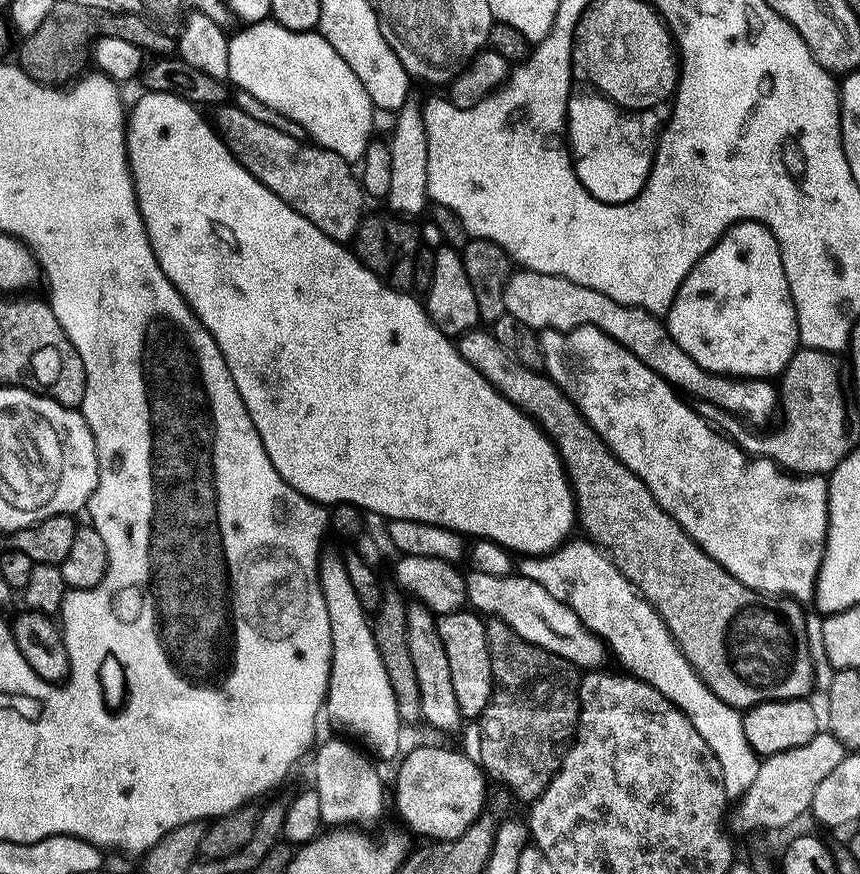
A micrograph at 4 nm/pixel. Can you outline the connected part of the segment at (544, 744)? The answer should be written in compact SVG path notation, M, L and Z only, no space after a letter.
M492 618L487 621L488 645L492 659L492 701L488 709L479 717L480 756L478 763L493 781L505 784L528 806L542 798L544 791L560 773L564 756L576 738L576 728L580 725L580 682L581 673L575 664L563 660L553 652L539 648L523 640L506 622Z

